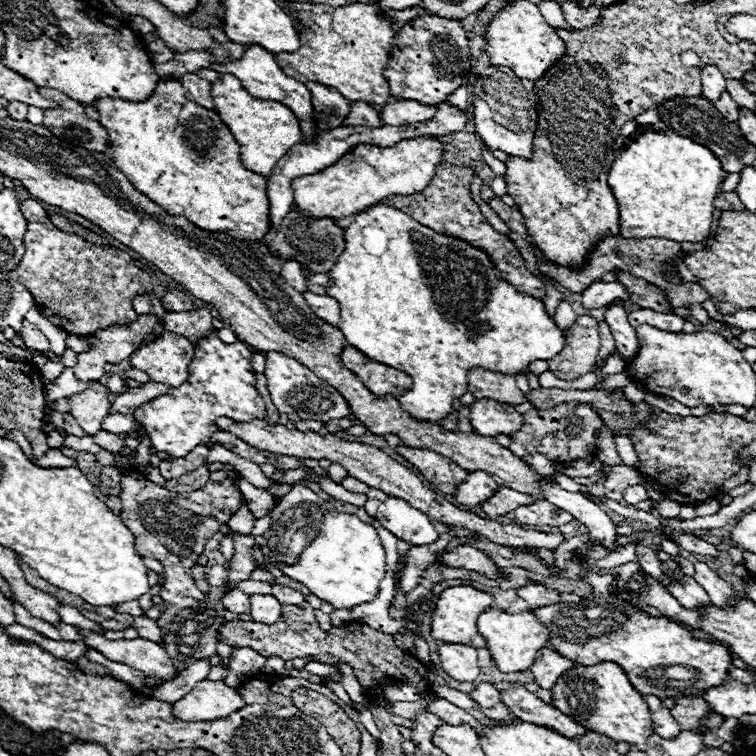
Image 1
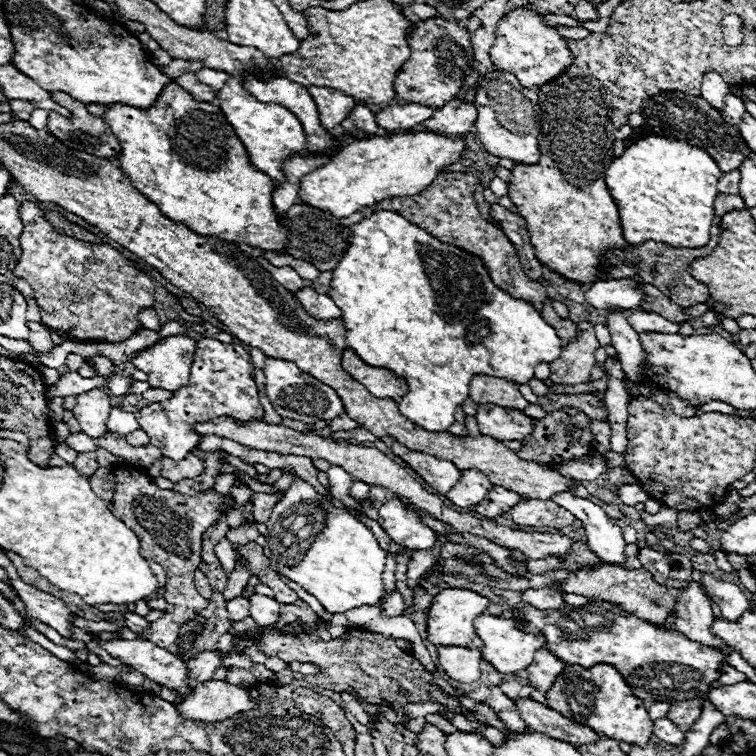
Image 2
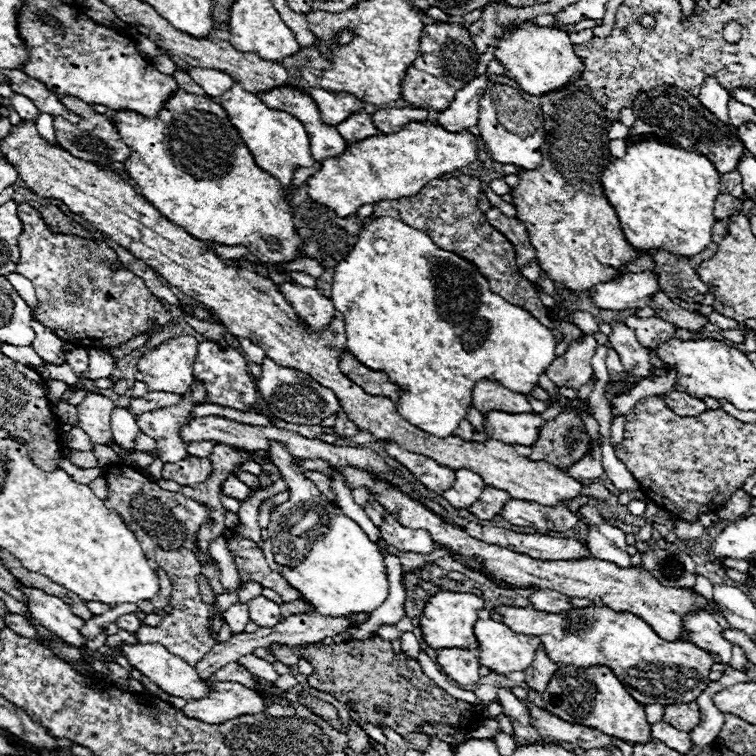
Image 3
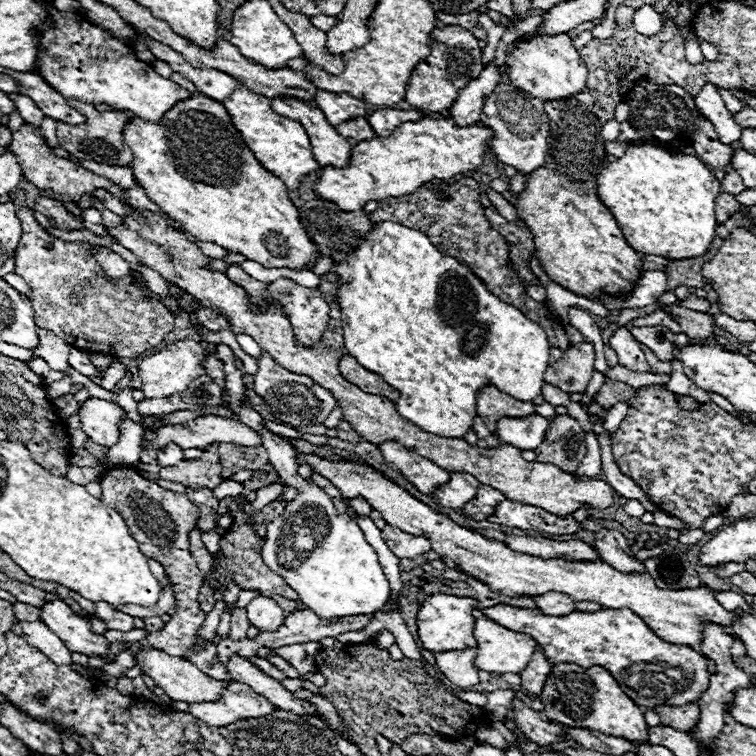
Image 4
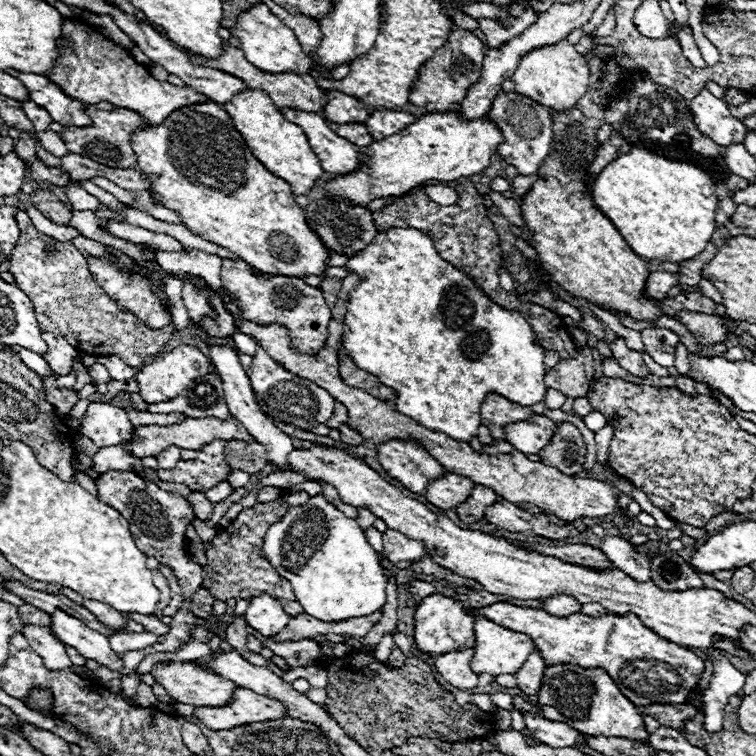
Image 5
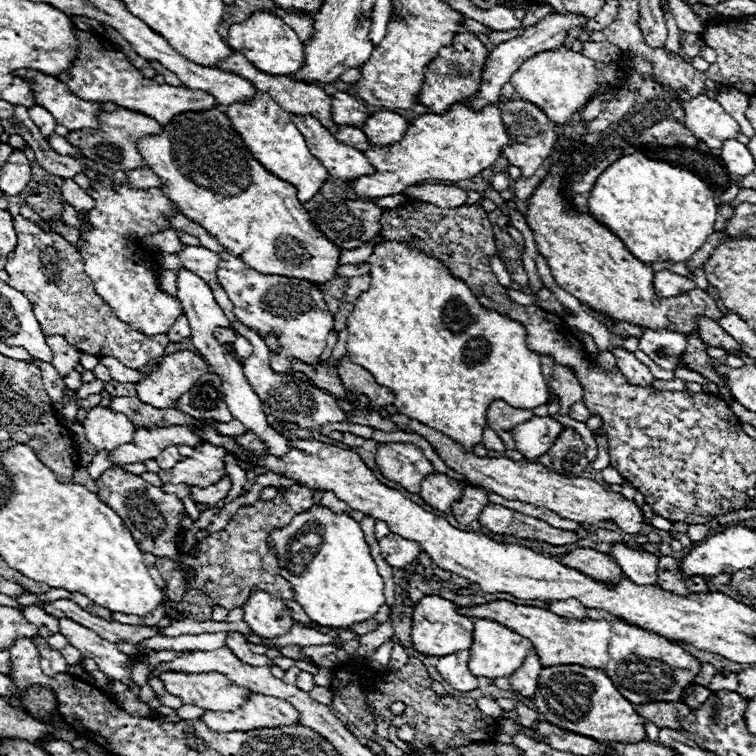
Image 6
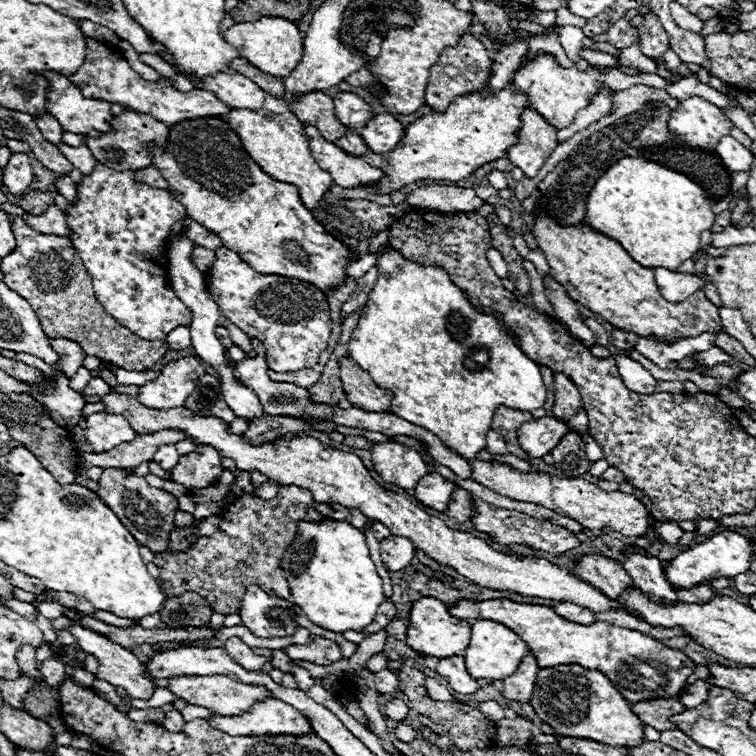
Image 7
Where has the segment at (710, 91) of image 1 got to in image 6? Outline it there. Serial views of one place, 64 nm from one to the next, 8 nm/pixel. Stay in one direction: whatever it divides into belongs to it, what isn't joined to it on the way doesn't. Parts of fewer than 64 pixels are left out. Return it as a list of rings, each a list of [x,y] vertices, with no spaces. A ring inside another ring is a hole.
[[[698,94],[682,102],[684,120],[682,124],[708,148],[722,148],[724,140],[736,138],[740,126],[724,108],[704,94]]]

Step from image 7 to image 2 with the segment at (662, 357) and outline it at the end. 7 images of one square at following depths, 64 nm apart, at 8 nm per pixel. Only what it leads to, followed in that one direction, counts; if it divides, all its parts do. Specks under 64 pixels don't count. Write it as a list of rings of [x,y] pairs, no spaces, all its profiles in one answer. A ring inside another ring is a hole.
[[[634,310],[628,316],[628,322],[634,330],[638,330],[638,334],[642,332],[660,332],[660,334],[676,334],[680,324],[674,324],[666,318],[662,318],[656,312],[644,312],[644,310]]]

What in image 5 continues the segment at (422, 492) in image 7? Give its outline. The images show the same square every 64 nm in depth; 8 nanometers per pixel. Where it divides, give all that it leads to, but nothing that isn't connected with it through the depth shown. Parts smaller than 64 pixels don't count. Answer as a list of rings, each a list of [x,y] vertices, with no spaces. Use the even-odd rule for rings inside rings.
[[[446,472],[442,478],[432,480],[428,484],[424,496],[436,508],[448,510],[448,508],[454,508],[456,504],[464,502],[470,496],[472,486],[474,486],[474,482],[470,482],[470,478]]]

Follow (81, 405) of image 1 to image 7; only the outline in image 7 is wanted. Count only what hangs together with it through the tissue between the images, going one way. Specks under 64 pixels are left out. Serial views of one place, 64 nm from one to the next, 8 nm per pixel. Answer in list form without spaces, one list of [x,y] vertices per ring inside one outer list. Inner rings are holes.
[[[96,412],[88,416],[86,422],[86,440],[94,452],[108,452],[122,442],[134,440],[136,432],[122,414]]]

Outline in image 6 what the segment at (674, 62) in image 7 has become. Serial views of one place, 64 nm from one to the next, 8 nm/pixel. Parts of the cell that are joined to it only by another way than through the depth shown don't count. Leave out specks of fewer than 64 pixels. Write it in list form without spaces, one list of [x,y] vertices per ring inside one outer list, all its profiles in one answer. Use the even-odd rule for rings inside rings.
[[[667,5],[664,6],[667,10],[667,13],[664,14],[666,20],[666,26],[668,30],[668,36],[665,44],[665,48],[672,54],[679,54],[680,52],[680,45],[678,42],[678,33],[679,28],[676,25],[675,19],[670,13],[670,10]]]

